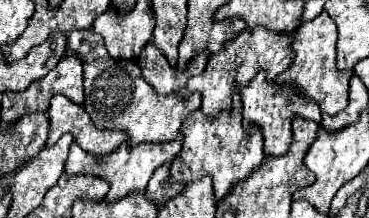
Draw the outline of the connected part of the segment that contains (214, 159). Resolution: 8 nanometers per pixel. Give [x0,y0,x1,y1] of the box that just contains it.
[171,96,263,202]

